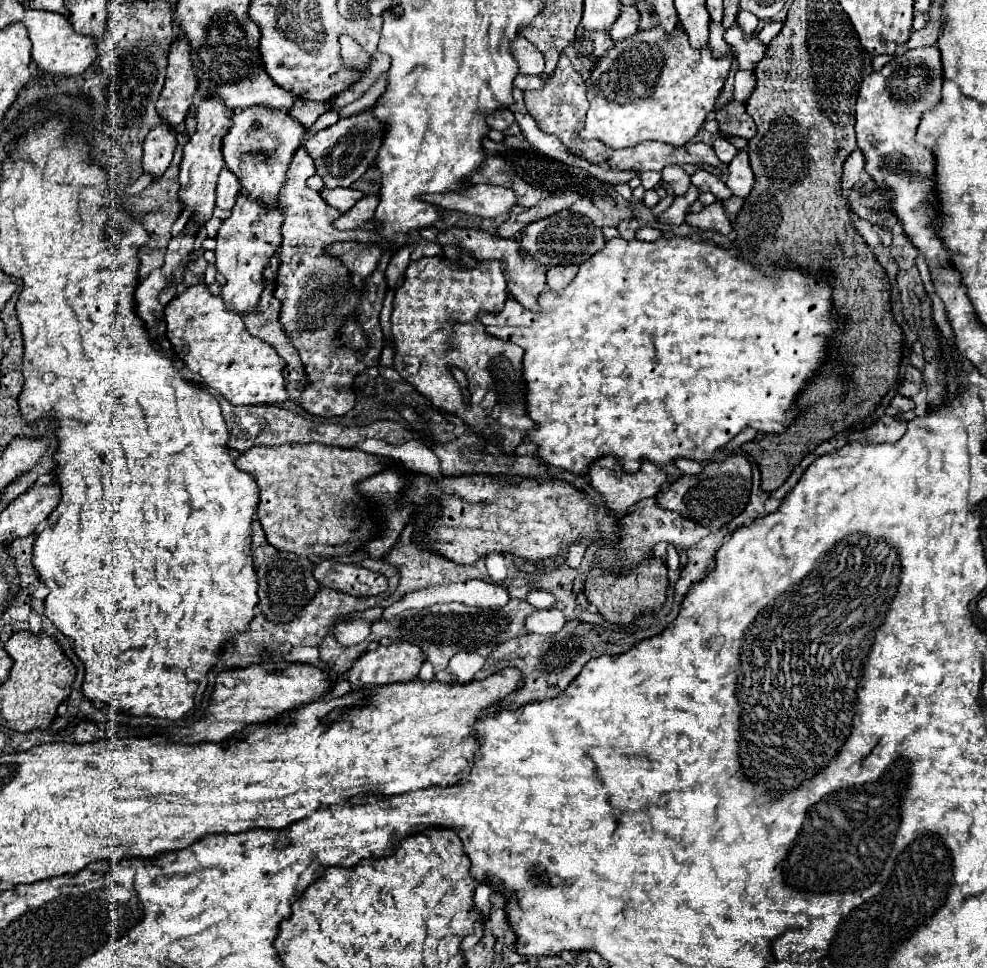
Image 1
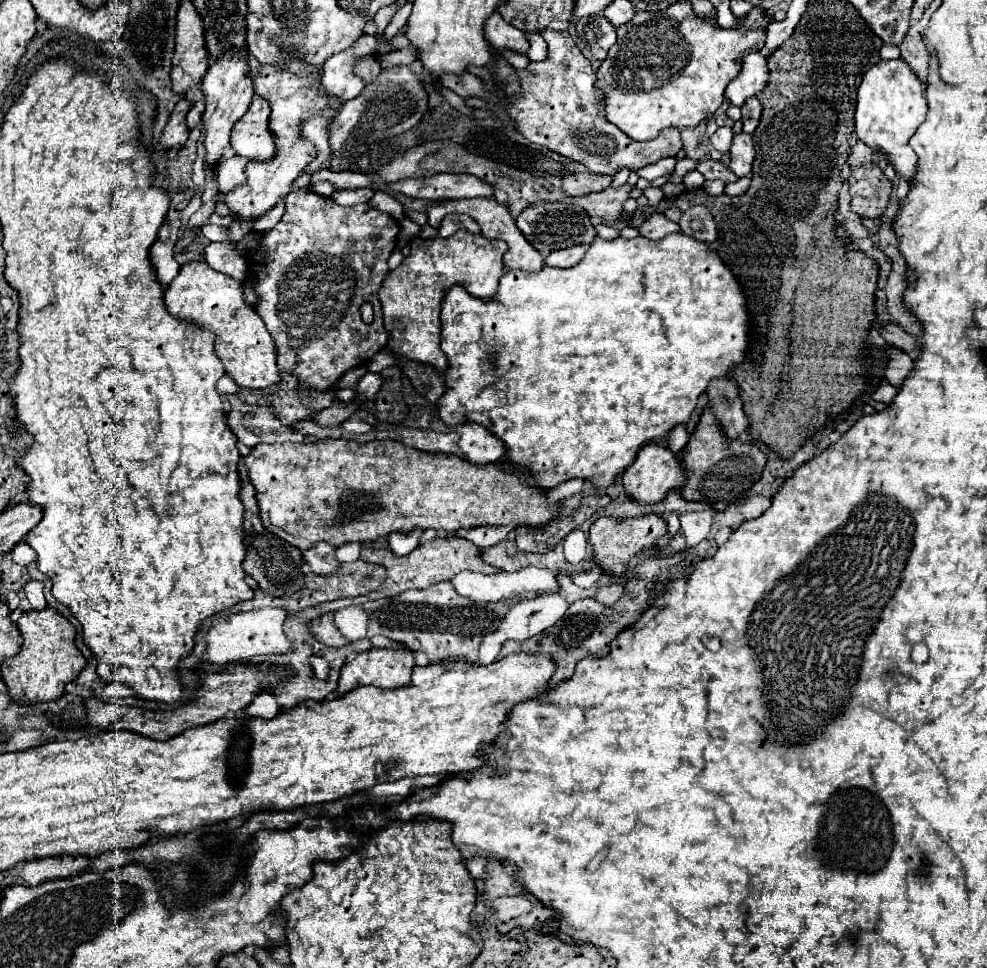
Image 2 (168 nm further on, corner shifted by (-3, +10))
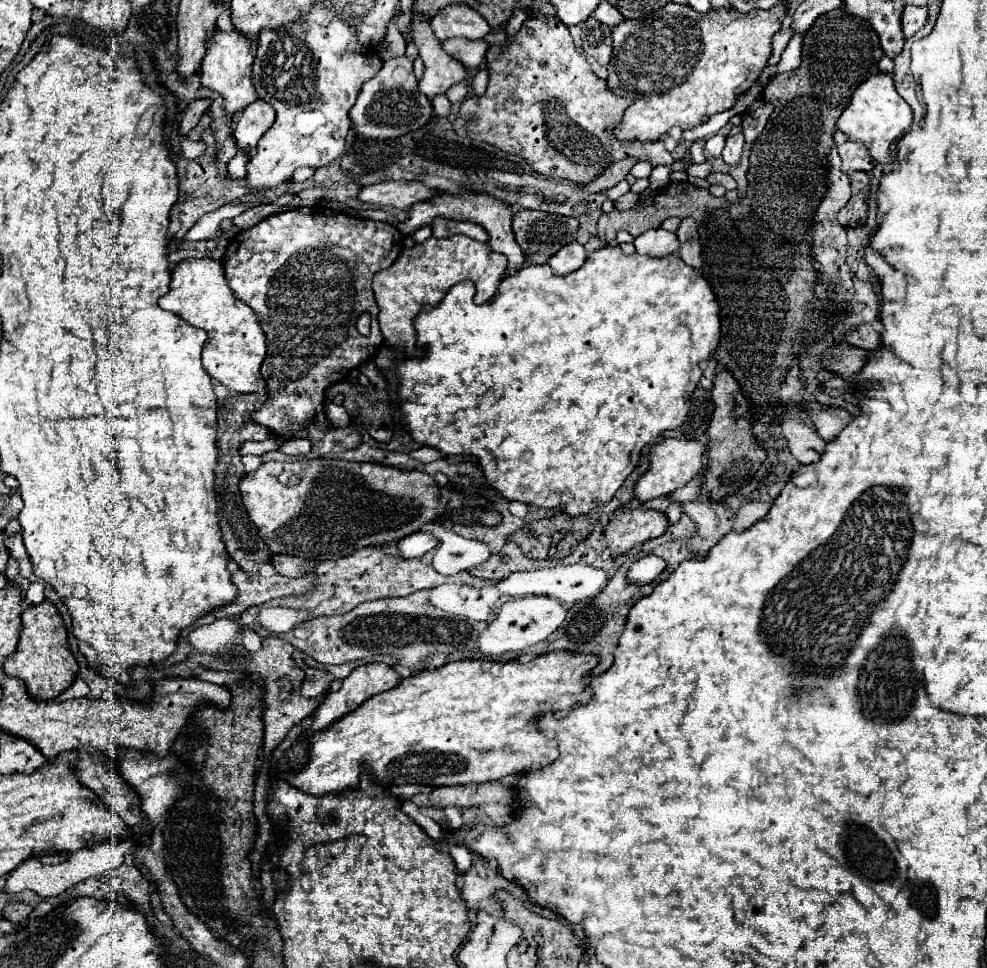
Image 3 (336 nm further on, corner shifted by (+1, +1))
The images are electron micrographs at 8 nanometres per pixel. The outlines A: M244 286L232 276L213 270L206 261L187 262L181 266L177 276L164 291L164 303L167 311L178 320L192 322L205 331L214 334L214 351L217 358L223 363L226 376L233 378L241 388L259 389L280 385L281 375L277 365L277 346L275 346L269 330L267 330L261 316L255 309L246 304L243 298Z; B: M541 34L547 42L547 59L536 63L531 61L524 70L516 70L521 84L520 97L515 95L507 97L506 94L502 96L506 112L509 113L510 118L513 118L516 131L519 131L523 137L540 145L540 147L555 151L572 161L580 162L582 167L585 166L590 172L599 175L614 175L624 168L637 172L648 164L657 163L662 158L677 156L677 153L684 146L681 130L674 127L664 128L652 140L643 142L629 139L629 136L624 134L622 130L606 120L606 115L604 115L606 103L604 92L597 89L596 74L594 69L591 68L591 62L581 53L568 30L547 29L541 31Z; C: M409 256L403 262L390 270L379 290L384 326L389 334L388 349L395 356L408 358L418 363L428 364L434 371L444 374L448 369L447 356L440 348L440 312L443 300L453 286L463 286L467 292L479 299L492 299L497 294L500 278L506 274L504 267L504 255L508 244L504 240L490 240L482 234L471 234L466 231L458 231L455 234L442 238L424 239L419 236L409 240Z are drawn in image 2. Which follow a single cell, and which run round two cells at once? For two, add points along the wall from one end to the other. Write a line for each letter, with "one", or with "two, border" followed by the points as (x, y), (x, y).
A: one
B: one
C: one

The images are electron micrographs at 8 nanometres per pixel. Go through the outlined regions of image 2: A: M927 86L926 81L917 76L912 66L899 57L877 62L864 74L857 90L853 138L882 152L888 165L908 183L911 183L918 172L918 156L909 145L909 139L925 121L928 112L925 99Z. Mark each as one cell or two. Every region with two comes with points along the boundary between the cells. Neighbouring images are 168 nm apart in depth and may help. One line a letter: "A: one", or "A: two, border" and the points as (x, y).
A: one

